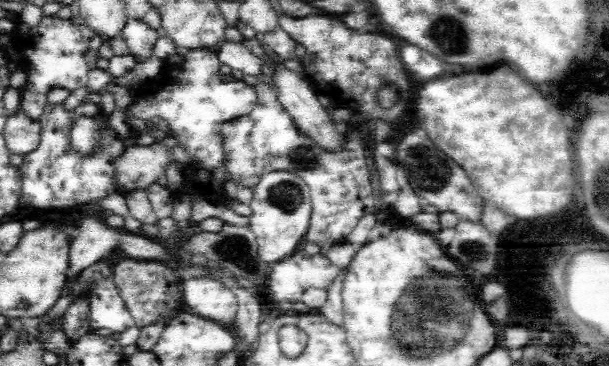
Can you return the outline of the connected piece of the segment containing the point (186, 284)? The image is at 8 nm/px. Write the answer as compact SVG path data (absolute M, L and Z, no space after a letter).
M197 277L183 281L183 303L185 309L195 313L199 319L207 319L227 327L235 339L239 339L237 315L239 303L231 289L213 277Z

